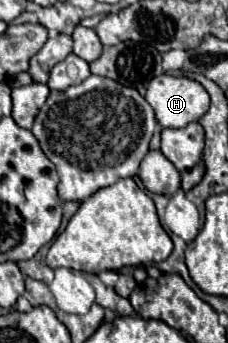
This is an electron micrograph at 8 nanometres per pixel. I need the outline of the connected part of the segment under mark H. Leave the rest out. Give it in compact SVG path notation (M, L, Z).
M172 75L154 77L148 85L146 101L154 109L158 125L172 129L198 121L210 105L210 97L200 83Z

